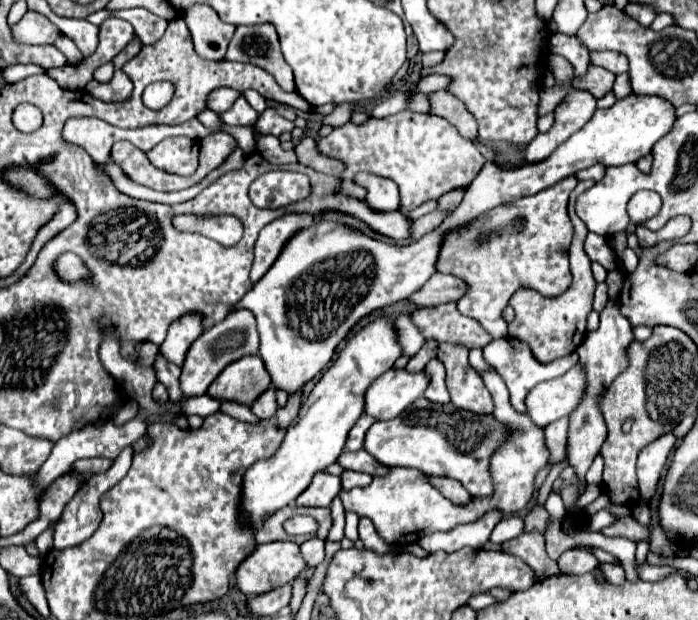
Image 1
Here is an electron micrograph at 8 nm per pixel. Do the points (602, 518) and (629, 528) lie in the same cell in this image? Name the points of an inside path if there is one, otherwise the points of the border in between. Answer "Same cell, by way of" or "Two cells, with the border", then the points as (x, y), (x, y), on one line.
Two cells, with the border (599, 533), (603, 528), (609, 527), (618, 521), (618, 517), (614, 515), (609, 510), (608, 507)

